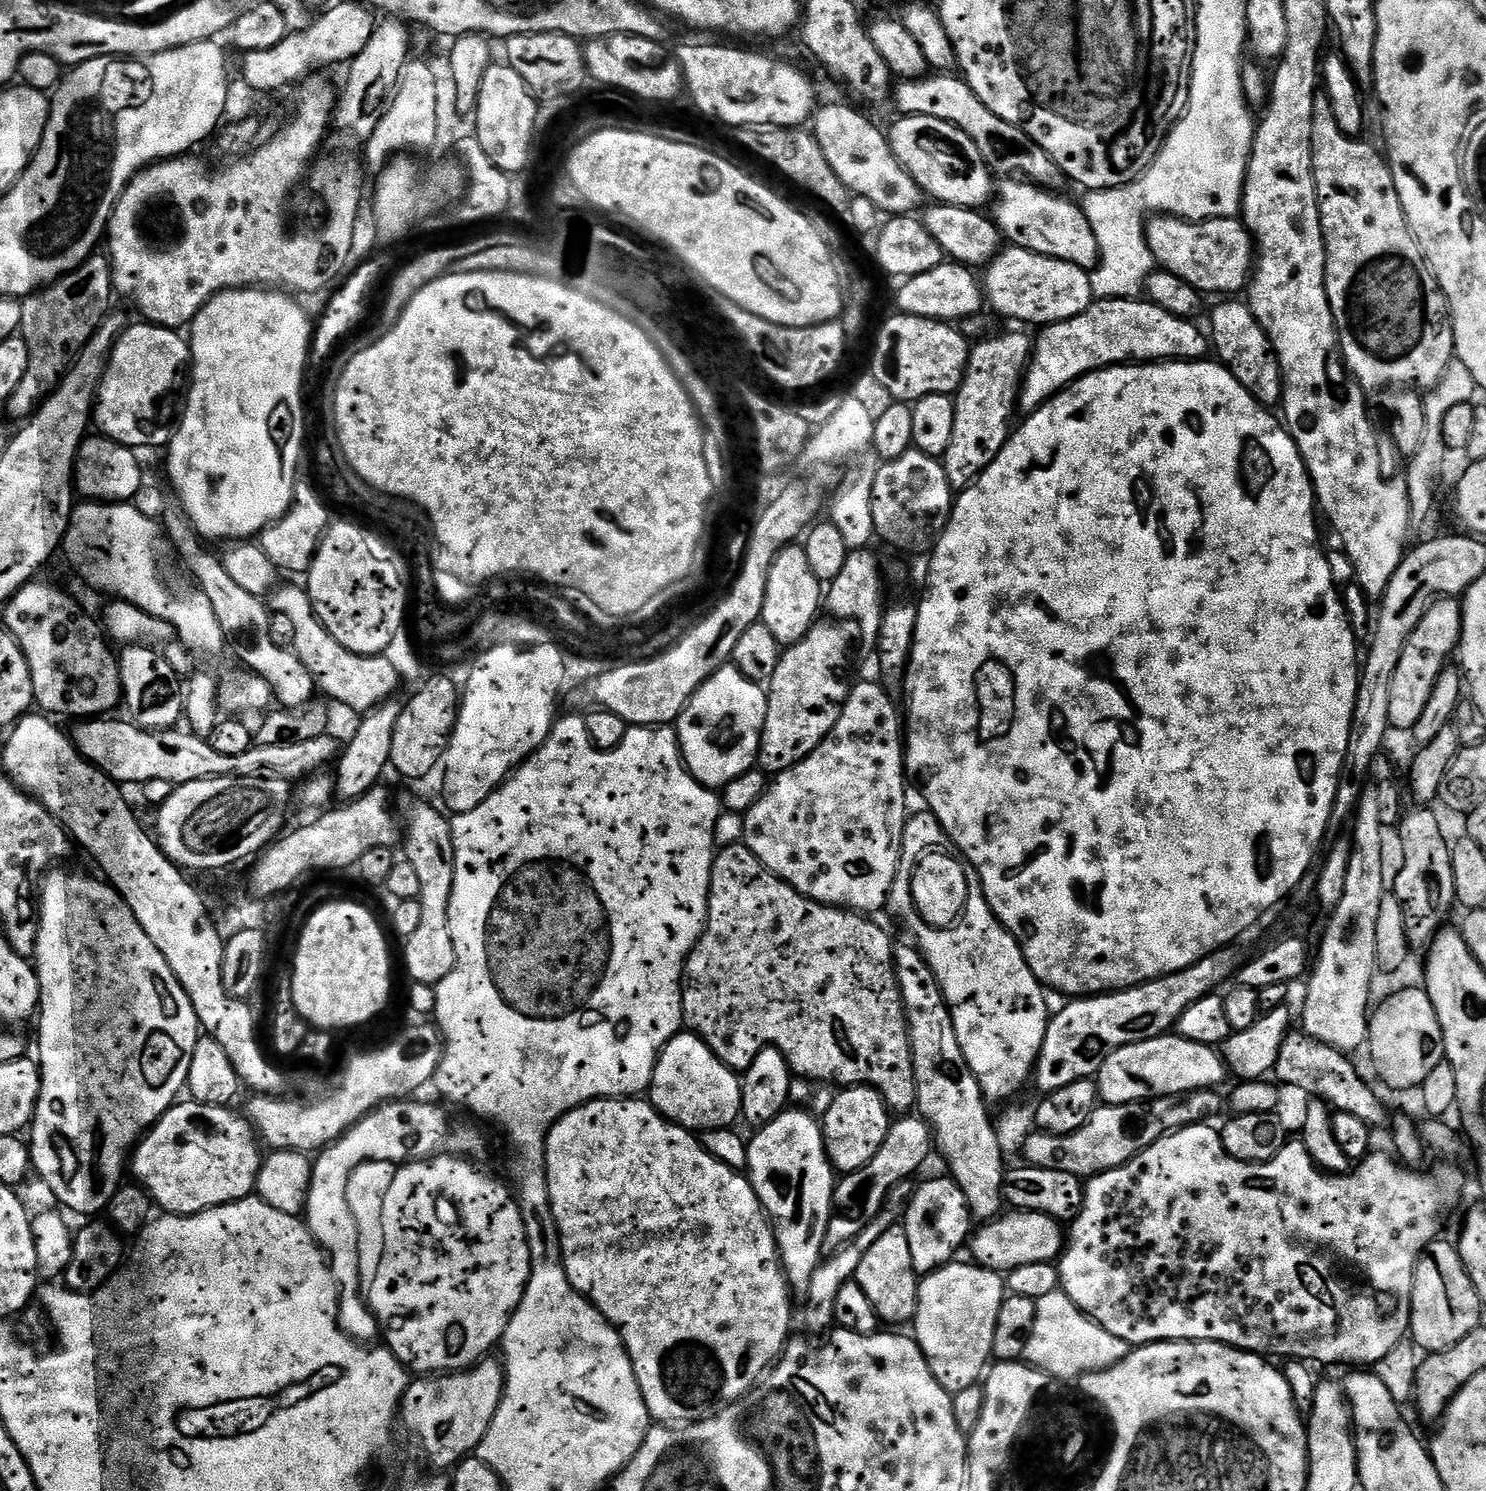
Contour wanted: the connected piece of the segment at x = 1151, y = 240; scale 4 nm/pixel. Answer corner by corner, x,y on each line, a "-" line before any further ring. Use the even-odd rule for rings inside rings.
1156,214
1149,219
1146,225
1146,233
1148,232
1148,248
1151,259
1165,272
1173,272
1178,278
1182,278
1182,282
1186,282
1190,286
1194,286
1202,294
1208,292
1228,292
1224,294
1240,294
1247,289
1250,283
1250,277
1254,271
1254,241
1248,227
1244,225
1243,219
1240,218
1221,218
1218,220
1182,220
1179,216
1169,216
1167,214

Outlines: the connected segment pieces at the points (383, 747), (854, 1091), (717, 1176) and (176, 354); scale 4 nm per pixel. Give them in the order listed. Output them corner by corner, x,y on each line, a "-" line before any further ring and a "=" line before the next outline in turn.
399,699
385,700
377,708
371,708
359,717
360,725
349,744
343,745
334,771
334,792
344,802
357,800
371,788
381,783
380,775
390,768
390,742
394,742
394,726
398,726
398,714
402,714
404,704
=
848,1086
835,1093
830,1110
826,1111
822,1117
822,1127
824,1129
824,1148
828,1151
828,1160
837,1173
857,1172
859,1168
870,1162
870,1158
874,1158
874,1154
878,1154
890,1127
888,1116
890,1117
890,1109
880,1099
880,1093
875,1088
=
644,1098
592,1100
581,1108
567,1112
548,1135
546,1170
552,1213
560,1232
560,1253
566,1274
574,1290
582,1293
615,1326
622,1338
636,1381
642,1390
642,1398
648,1407
649,1417
664,1426
683,1426
693,1424
695,1420
706,1420
717,1410
744,1399
779,1360
780,1353
790,1339
788,1331
792,1324
794,1328
794,1293
788,1286
788,1277
780,1263
776,1233
747,1175
718,1162
718,1158
711,1156
693,1133
671,1120
665,1120
=
129,323
116,340
114,350
108,359
100,388
96,392
94,424
109,440
125,444
127,448
141,450
152,444
160,436
160,427
169,420
172,426
179,425
184,415
184,405
188,398
192,350
187,339
180,337
179,331
160,328
157,324

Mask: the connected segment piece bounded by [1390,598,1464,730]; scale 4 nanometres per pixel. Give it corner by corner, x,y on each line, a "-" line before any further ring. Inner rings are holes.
1441,598
1428,607
1422,622
1414,634
1410,634
1410,642
1406,642
1406,650
1402,650
1402,659
1398,662
1398,671
1394,674
1394,683
1390,685
1390,722
1392,728
1410,730
1422,718
1422,710
1430,699
1430,690
1434,690
1434,682
1438,682
1438,674
1449,667
1451,658
1460,646
1460,631
1464,621
1464,609
1456,598

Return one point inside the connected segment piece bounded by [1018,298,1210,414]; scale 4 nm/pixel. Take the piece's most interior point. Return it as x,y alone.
1109,333

